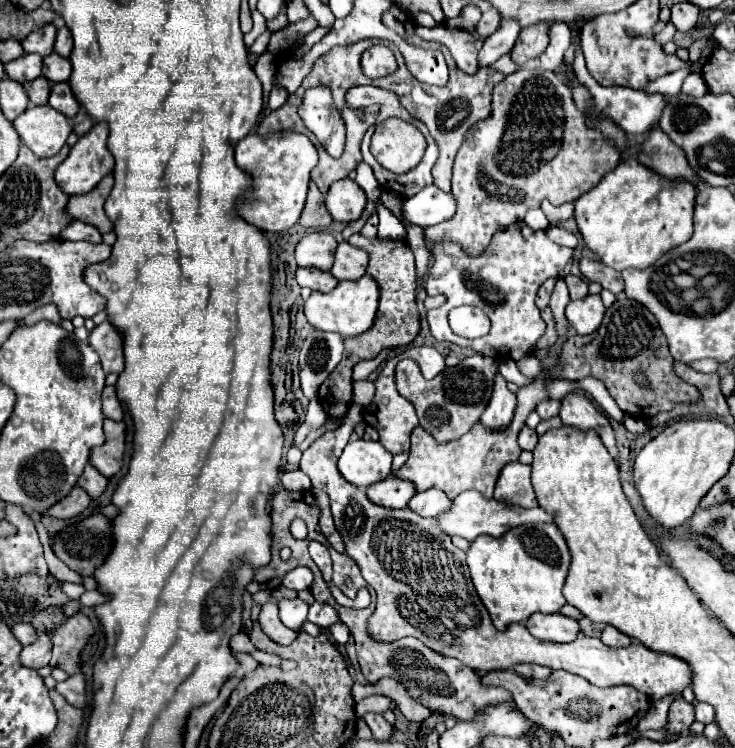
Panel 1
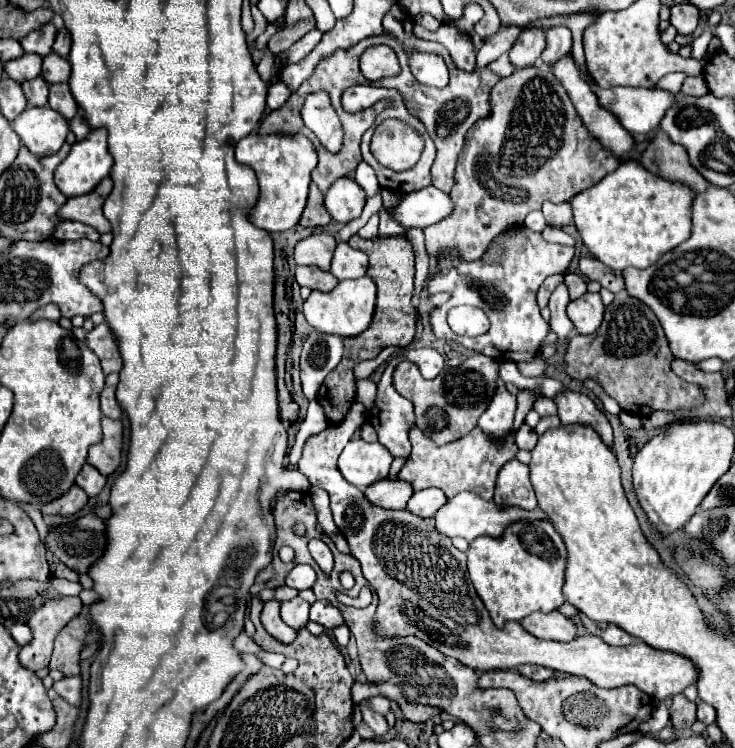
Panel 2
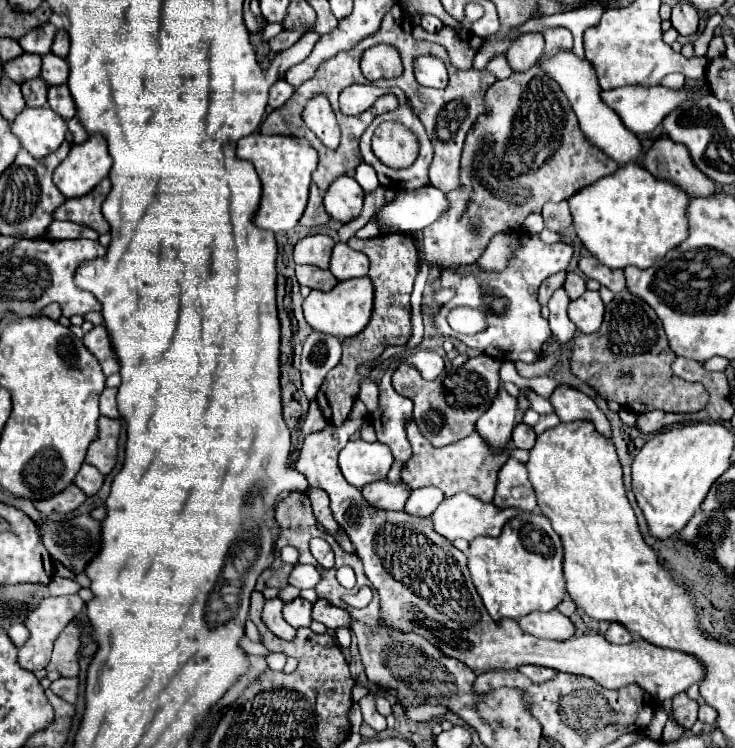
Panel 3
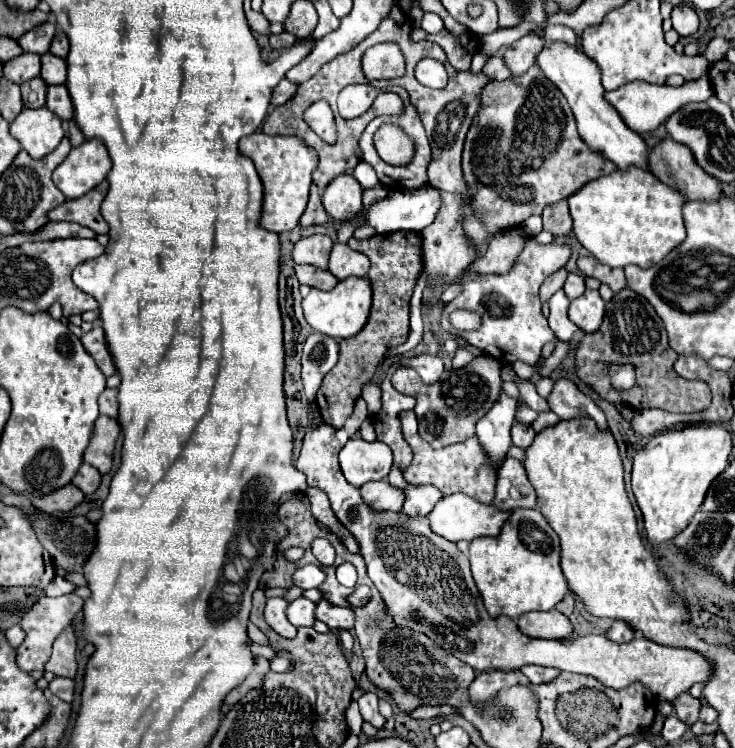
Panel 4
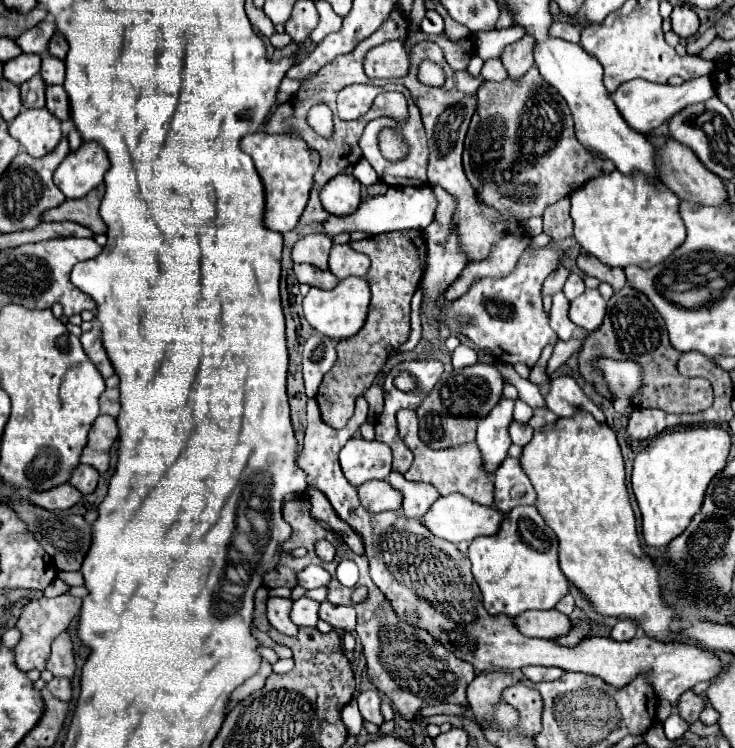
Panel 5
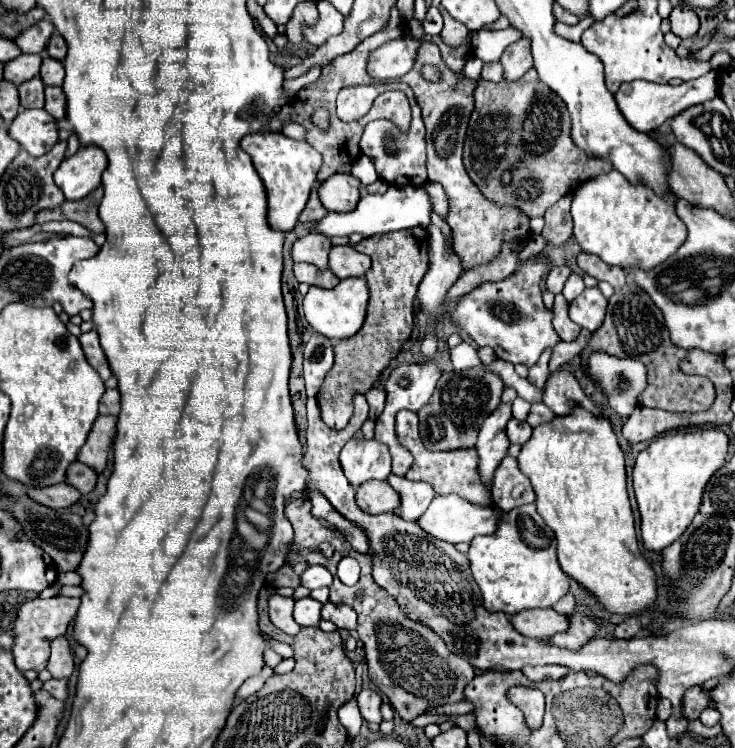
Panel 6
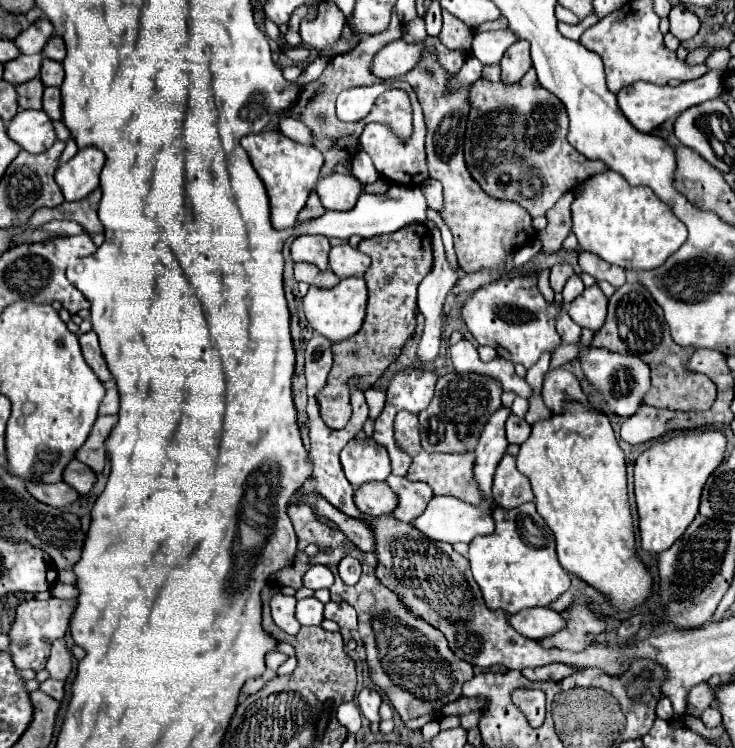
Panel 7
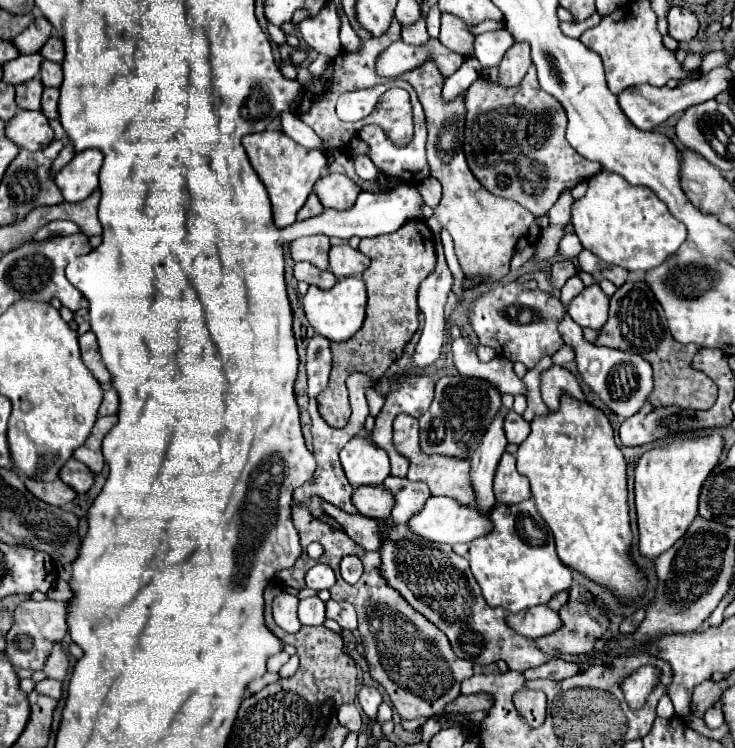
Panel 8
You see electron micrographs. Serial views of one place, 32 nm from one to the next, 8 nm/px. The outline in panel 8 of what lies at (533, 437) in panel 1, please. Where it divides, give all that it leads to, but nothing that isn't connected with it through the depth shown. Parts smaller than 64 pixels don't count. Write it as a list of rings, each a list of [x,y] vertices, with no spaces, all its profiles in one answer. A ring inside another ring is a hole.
[[[508,410],[504,416],[504,432],[506,432],[508,442],[520,444],[524,438],[528,438],[530,424],[520,414],[516,414],[514,410]]]

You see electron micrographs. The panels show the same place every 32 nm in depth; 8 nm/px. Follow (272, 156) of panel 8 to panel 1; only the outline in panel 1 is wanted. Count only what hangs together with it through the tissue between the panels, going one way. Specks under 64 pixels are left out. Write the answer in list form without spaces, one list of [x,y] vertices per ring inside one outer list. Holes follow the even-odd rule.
[[[278,132],[278,134],[248,134],[236,144],[236,162],[252,174],[254,192],[238,204],[244,220],[264,232],[284,232],[292,228],[304,208],[310,172],[318,164],[318,154],[304,134]]]

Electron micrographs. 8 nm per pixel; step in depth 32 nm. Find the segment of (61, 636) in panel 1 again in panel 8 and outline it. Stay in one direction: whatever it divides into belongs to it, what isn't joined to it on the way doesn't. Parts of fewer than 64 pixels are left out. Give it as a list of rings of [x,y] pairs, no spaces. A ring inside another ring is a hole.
[[[56,644],[42,672],[46,674],[46,678],[52,678],[52,680],[64,680],[64,676],[66,676],[66,672],[68,672],[68,666],[70,666],[68,660],[70,660],[70,658],[68,658],[68,652],[62,650],[60,644]]]

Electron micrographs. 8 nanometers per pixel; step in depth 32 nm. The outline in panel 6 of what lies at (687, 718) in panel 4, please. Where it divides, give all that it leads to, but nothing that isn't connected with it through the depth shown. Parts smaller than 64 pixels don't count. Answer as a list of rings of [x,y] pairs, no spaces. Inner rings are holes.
[[[694,686],[684,694],[684,712],[682,714],[684,714],[684,718],[698,718],[706,706],[710,706],[710,692],[700,686]]]

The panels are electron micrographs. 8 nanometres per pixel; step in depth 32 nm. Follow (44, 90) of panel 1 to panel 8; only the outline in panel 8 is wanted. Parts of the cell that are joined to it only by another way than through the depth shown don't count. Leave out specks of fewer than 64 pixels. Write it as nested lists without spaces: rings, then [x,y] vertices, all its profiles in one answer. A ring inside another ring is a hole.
[[[38,78],[18,84],[16,86],[16,104],[22,110],[40,110],[40,98],[42,98],[44,86]]]

